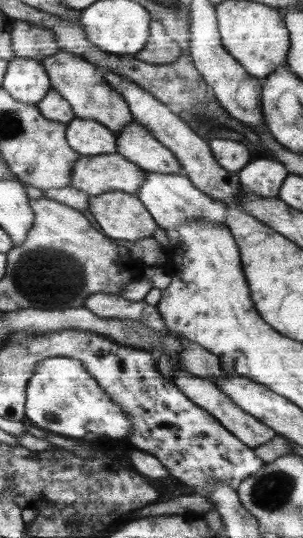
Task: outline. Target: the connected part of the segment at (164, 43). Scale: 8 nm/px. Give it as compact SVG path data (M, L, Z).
M150 20L149 41L139 53L134 54L134 57L140 61L162 65L176 61L181 57L181 52L179 42L167 34L164 25L156 20Z

